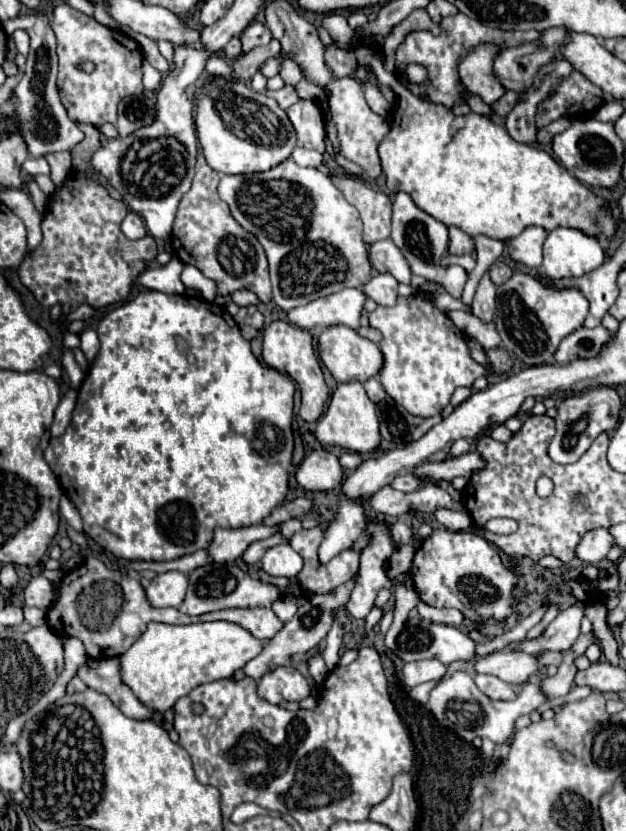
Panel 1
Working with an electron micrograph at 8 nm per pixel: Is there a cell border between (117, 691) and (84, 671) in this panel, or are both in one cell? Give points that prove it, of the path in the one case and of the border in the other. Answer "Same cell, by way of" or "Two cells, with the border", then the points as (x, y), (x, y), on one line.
Same cell, by way of (99, 681)

